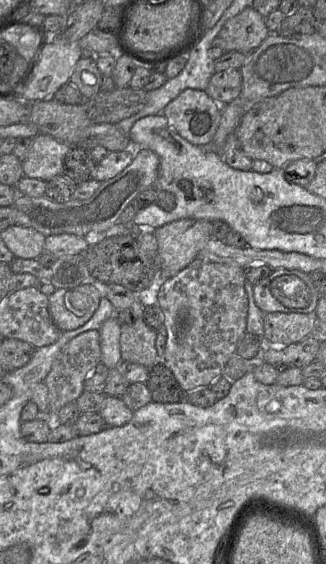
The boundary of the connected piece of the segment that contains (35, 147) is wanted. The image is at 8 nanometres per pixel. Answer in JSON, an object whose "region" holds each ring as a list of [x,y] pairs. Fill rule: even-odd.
{"region":[[[47,134],[32,138],[28,155],[22,161],[24,177],[48,181],[63,173],[63,162],[71,146]]]}

